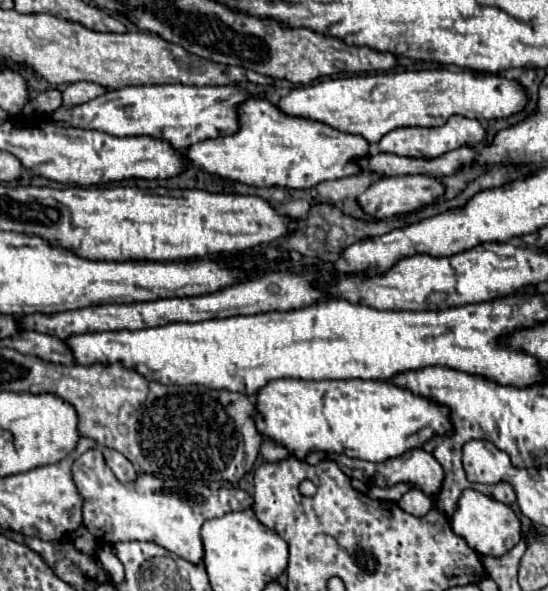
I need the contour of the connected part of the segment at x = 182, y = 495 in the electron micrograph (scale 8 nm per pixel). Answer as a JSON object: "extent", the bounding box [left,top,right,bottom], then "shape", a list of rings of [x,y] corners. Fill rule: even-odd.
{"extent":[72,450,252,564],"shape":[[[100,450],[84,452],[72,466],[78,492],[86,500],[84,526],[88,532],[106,544],[118,542],[154,542],[174,552],[176,556],[200,564],[204,560],[204,546],[200,540],[200,528],[206,520],[224,516],[228,512],[246,510],[252,506],[252,496],[240,488],[208,488],[182,480],[160,480],[150,474],[142,474],[136,482],[118,484],[112,470],[106,466]]]}

